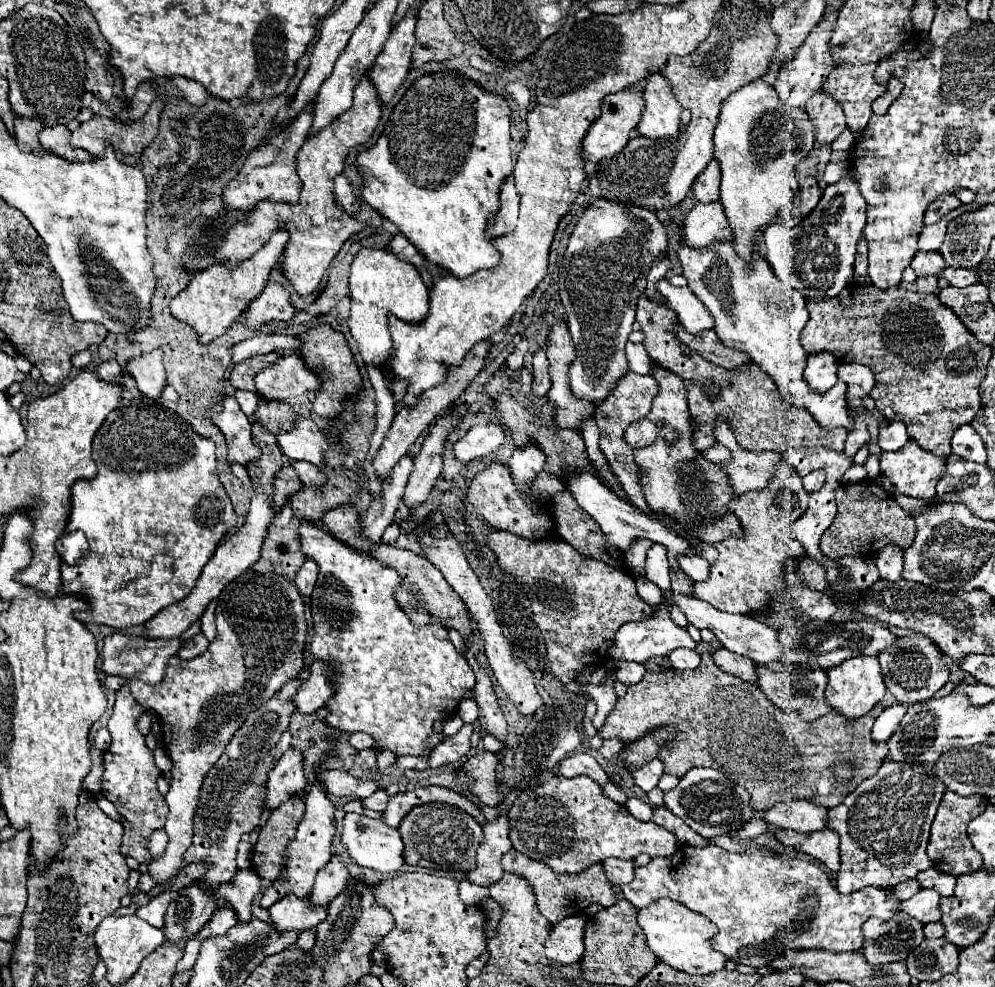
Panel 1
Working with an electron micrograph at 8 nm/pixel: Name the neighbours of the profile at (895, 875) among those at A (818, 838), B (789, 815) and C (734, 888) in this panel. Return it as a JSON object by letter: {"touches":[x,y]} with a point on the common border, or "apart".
{"A":{"touches":[838,847]},"B":{"touches":[825,817]},"C":{"touches":[859,888]}}

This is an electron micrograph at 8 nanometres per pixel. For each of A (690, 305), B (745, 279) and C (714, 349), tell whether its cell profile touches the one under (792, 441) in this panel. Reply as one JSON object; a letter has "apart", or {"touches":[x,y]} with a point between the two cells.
{"A":{"touches":[673,310]},"B":{"touches":[794,404]},"C":{"touches":[704,356]}}

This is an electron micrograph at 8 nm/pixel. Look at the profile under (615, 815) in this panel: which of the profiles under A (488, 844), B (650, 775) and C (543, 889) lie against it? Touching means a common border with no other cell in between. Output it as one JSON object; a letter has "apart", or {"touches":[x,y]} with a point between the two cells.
{"A":{"touches":[508,829]},"B":"apart","C":{"touches":[549,866]}}

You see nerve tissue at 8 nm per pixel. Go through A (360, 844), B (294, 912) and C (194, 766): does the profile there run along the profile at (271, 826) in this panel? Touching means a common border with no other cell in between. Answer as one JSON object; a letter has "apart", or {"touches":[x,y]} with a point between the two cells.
{"A":"apart","B":"apart","C":"apart"}

